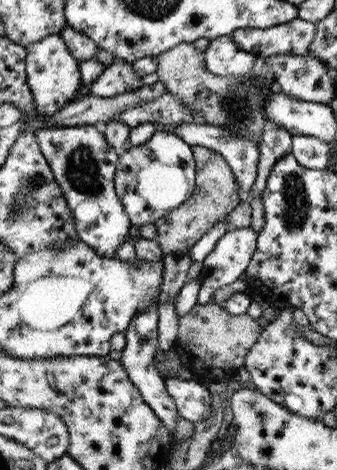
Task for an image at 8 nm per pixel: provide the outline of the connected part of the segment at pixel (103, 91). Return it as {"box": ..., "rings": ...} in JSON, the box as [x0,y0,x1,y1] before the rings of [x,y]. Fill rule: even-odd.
{"box":[79,58,142,98],"rings":[[[114,58],[112,64],[103,67],[102,72],[92,83],[81,88],[79,96],[86,94],[100,98],[114,98],[118,94],[132,92],[142,85],[141,78],[131,72],[131,64],[124,60]]]}

